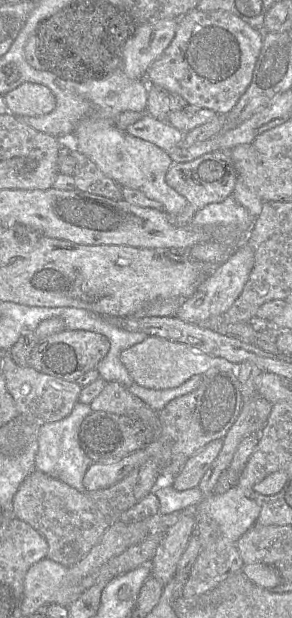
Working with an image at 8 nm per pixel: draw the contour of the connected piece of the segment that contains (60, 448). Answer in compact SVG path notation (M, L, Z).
M77 402L71 413L55 422L42 424L37 428L38 451L34 471L40 471L58 479L82 493L86 491L83 478L87 469L94 463L83 451L79 442L79 430L83 420L92 412L89 404Z

